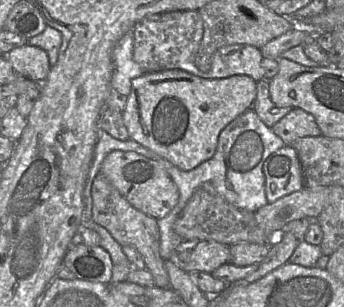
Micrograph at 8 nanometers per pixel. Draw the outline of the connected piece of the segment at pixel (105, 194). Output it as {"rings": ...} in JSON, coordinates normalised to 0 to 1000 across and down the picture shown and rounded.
{"rings":[[[291,560],[267,599],[267,717],[308,743],[352,798],[375,798],[401,814],[422,850],[424,876],[445,899],[451,932],[491,938],[494,912],[465,834],[465,752],[456,713],[387,674]]]}

